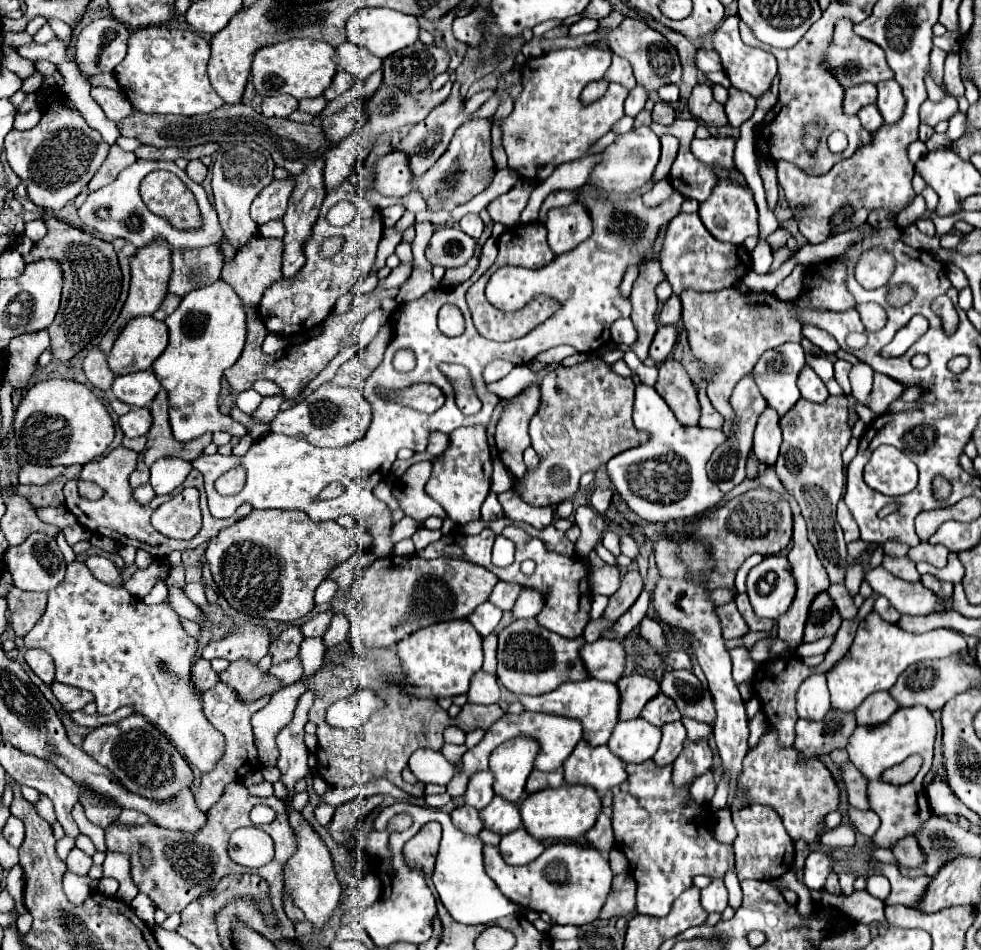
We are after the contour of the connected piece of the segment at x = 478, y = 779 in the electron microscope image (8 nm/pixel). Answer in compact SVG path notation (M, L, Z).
M490 769L486 771L478 771L470 777L470 783L468 783L468 791L464 793L464 799L468 805L476 807L476 809L484 809L492 797L494 797L494 773Z

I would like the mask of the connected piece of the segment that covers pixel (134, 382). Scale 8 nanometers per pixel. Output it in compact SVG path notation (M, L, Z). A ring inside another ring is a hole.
M152 369L120 375L114 379L112 385L112 393L116 395L116 399L132 407L146 407L148 403L152 403L152 399L160 389L162 385Z

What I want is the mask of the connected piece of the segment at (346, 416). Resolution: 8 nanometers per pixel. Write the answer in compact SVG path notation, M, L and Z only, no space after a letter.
M324 383L314 393L310 393L302 403L280 411L272 421L272 433L282 433L288 437L300 437L316 447L344 447L360 439L372 421L372 407L354 387L336 387Z

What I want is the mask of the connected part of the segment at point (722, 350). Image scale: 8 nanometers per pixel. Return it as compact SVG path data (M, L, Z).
M729 288L729 294L698 293L686 289L682 295L682 321L688 331L690 347L698 361L710 365L718 365L720 371L712 377L708 385L708 397L714 409L732 423L736 419L734 409L730 405L730 395L736 383L754 369L762 353L778 347L786 341L802 341L802 325L792 319L792 303L778 301L772 293L753 292L746 294Z

